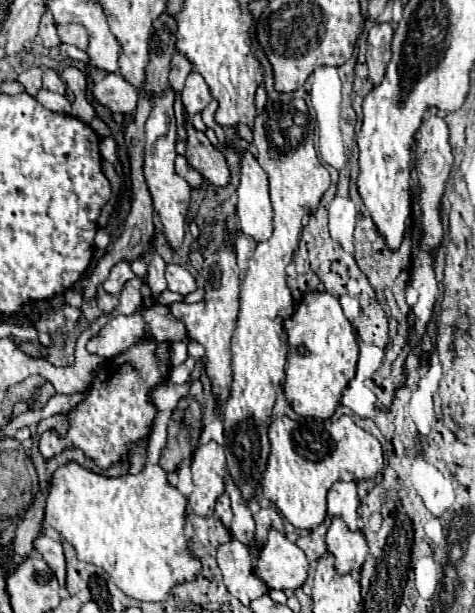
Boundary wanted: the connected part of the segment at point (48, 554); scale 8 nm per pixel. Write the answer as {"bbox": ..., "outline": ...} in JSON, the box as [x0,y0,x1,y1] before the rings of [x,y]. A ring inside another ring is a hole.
{"bbox":[34,536,66,586],"outline":[[[40,536],[34,542],[36,552],[42,554],[42,558],[48,562],[48,566],[54,570],[60,586],[66,584],[66,560],[64,560],[64,552],[62,552],[62,544],[50,540],[48,536]]]}

